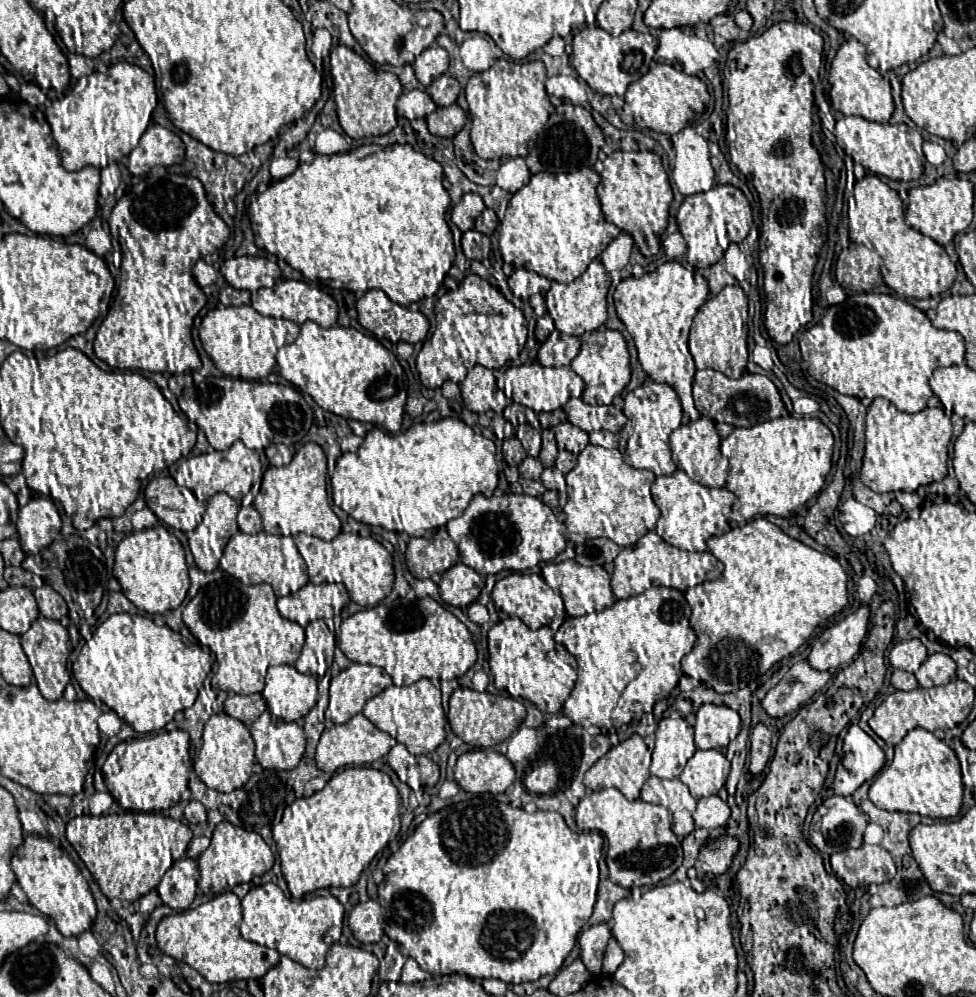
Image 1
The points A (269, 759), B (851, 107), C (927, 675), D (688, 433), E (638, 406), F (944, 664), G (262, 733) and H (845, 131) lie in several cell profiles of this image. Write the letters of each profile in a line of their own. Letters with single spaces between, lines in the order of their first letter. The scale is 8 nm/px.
A G
B
C F
D
E
H

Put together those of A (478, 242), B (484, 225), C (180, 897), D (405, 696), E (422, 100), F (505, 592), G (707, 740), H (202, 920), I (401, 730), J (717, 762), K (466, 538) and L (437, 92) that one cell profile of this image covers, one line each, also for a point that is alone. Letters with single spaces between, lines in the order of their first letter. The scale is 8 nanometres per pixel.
A
B
C
D I
E
F
G
H
J
K
L

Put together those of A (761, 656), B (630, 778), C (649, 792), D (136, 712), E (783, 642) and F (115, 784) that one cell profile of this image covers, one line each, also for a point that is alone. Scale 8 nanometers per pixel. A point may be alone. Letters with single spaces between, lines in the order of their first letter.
A E
B
C
D
F

